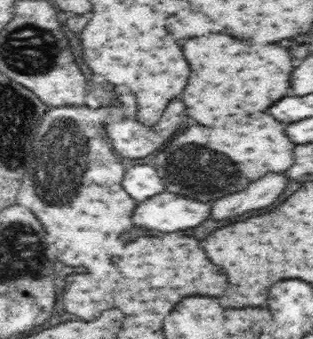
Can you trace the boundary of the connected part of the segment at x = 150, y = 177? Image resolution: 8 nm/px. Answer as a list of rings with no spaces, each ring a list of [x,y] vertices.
[[[137,164],[133,168],[127,170],[125,178],[123,178],[123,188],[125,192],[135,198],[137,202],[143,202],[155,194],[161,194],[165,192],[163,184],[159,182],[159,178],[155,176],[157,172],[151,168],[151,166],[143,166],[143,164]]]

